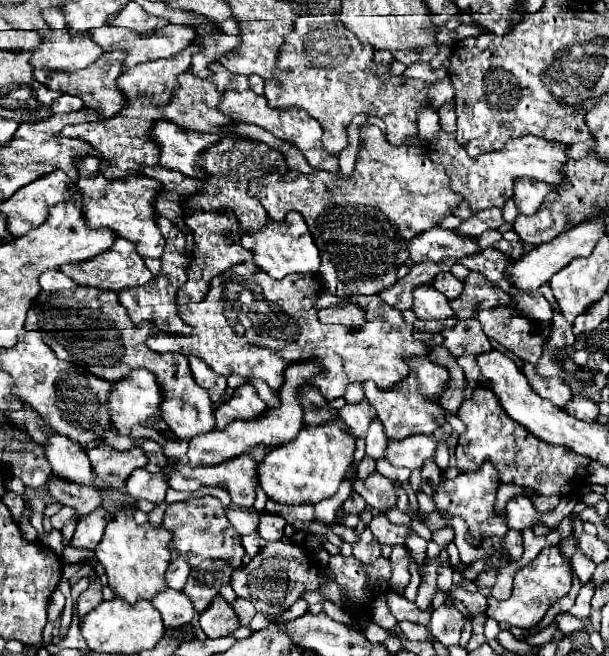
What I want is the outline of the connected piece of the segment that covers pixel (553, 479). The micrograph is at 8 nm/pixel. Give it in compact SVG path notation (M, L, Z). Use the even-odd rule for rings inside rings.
M478 386L472 392L472 400L464 400L458 418L464 422L466 432L458 438L456 444L456 460L458 470L474 472L484 462L492 462L498 466L498 480L502 484L516 484L524 490L534 490L540 494L578 494L586 484L586 464L584 456L566 450L564 446L552 446L536 436L532 436L524 426L514 422L502 406L498 406L498 398L488 388Z

